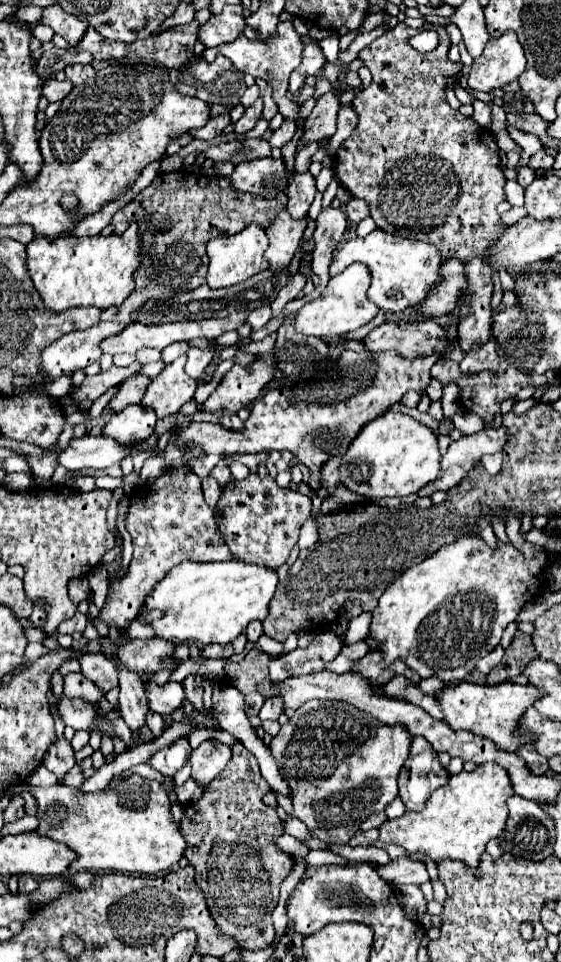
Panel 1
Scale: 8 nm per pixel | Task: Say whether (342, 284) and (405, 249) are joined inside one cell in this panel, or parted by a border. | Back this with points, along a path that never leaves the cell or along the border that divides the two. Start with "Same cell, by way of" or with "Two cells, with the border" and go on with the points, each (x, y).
Two cells, with the border (329, 278), (334, 278), (334, 276), (343, 272), (345, 267), (352, 264), (365, 264), (371, 276), (370, 289), (367, 295), (379, 309)

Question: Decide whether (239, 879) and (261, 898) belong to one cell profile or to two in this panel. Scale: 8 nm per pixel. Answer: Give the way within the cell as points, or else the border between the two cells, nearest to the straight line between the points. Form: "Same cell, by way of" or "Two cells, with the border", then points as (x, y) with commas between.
Same cell, by way of (240, 893)

